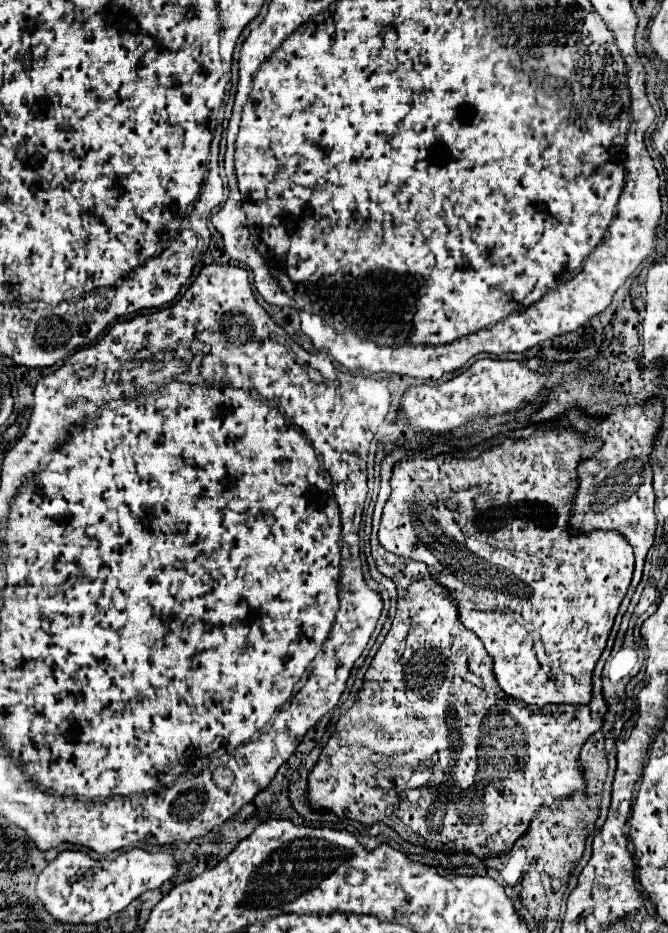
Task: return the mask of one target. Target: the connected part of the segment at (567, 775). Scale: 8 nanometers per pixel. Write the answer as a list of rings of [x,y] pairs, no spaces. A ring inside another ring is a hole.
[[[385,482],[373,512],[371,556],[375,558],[377,570],[391,578],[397,586],[397,612],[381,648],[371,660],[355,704],[341,714],[333,740],[325,744],[319,762],[307,776],[307,802],[311,810],[329,810],[341,820],[357,820],[365,826],[383,822],[413,846],[425,846],[445,854],[473,854],[479,860],[501,856],[507,854],[527,832],[533,816],[541,808],[549,806],[549,800],[585,792],[579,752],[587,742],[587,736],[603,726],[607,702],[603,698],[601,670],[611,646],[607,646],[595,666],[593,698],[587,706],[549,704],[543,708],[531,708],[521,700],[507,696],[493,676],[493,660],[481,640],[461,624],[457,602],[451,594],[431,578],[423,562],[395,556],[379,544],[377,530],[389,494],[391,486]],[[403,764],[435,764],[435,772],[431,776],[431,768],[407,768],[407,778],[401,776],[401,780],[397,778],[397,782],[387,784],[387,792],[383,792],[387,798],[381,800],[381,790],[373,790],[377,784],[375,774],[381,774],[389,766]],[[411,776],[417,782],[405,784]],[[411,788],[421,790],[415,802],[409,802],[407,798],[407,790]]]

